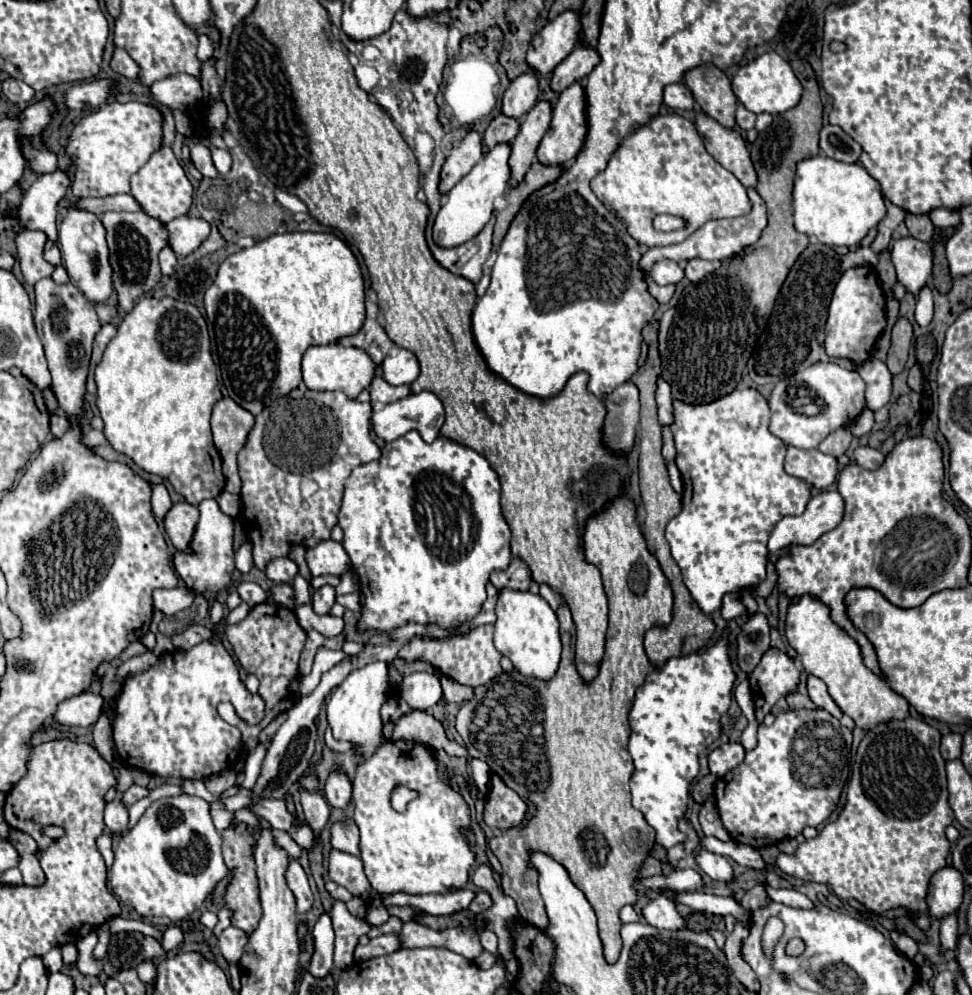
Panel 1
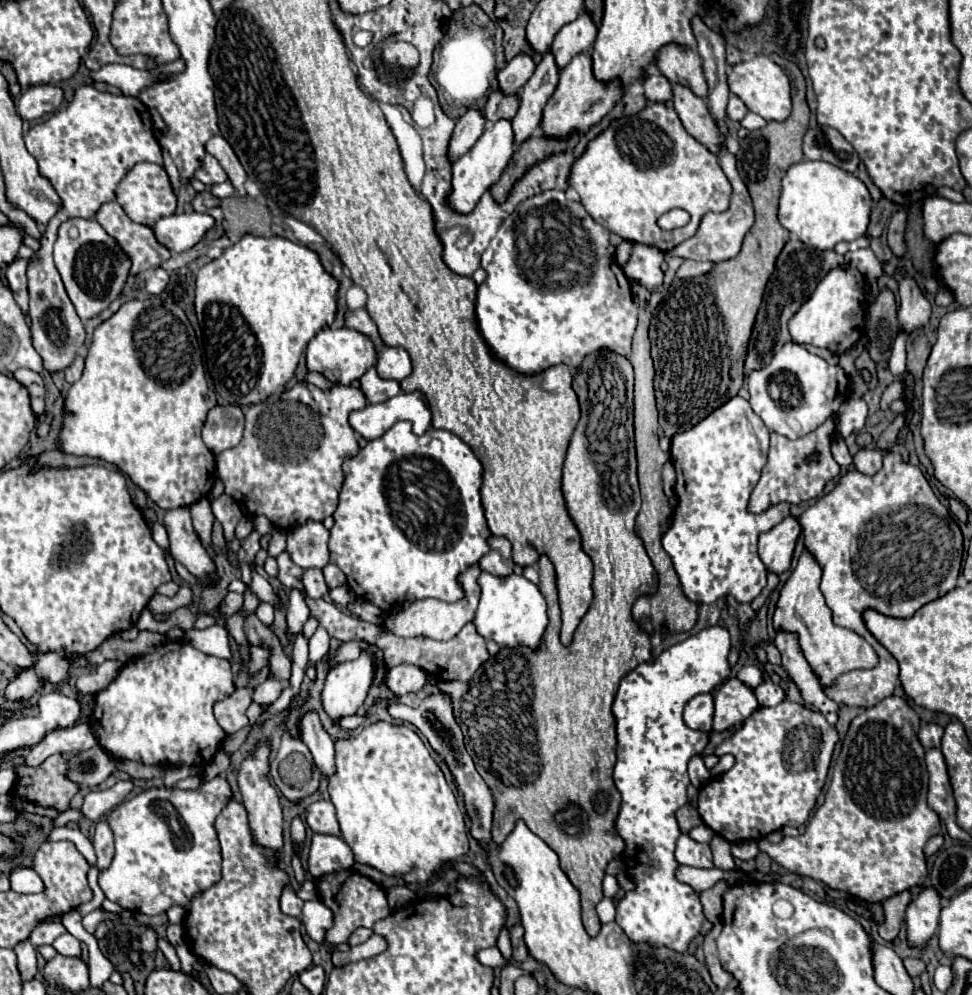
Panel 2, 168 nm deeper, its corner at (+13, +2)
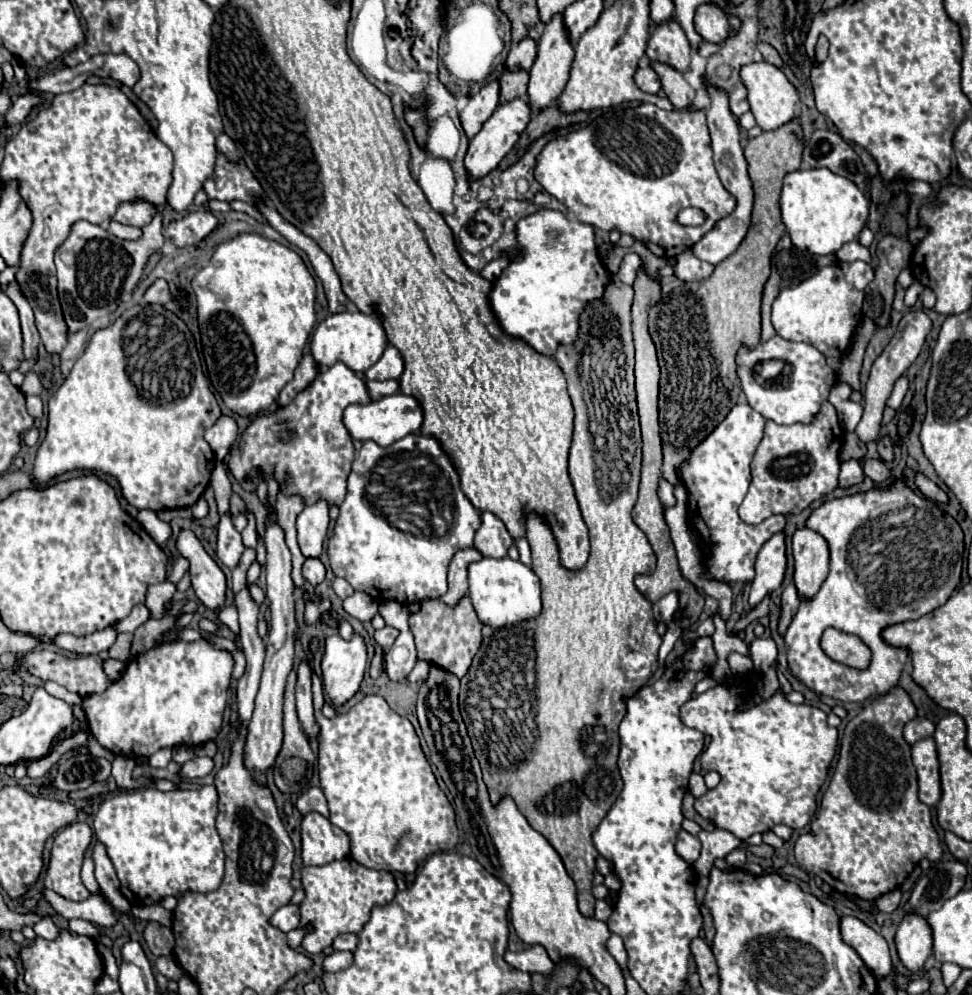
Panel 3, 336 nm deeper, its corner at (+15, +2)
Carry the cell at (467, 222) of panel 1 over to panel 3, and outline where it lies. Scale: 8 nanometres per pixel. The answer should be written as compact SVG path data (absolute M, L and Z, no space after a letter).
M513 98L513 100L497 106L497 110L491 114L491 118L479 130L479 134L475 138L471 138L471 144L469 144L469 150L465 156L465 166L467 166L467 172L471 174L473 180L487 176L491 170L495 170L499 166L503 156L519 140L519 134L525 130L529 118L531 118L531 106L525 98Z

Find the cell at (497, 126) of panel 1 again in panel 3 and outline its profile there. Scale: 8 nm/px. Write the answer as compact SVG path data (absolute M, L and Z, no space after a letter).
M505 70L499 84L501 84L501 102L509 102L517 96L525 96L527 84L529 84L529 72L525 72L525 70L517 70L517 72Z

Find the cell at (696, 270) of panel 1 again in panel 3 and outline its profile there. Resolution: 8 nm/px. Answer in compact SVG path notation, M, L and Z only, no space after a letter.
M685 250L683 254L677 256L677 266L675 266L675 276L679 280L703 280L707 276L711 276L713 266L709 262L699 260L691 250Z

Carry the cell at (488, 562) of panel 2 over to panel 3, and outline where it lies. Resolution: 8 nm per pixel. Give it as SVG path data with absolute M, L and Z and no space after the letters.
M481 512L481 526L475 534L475 548L483 556L505 558L511 544L513 544L513 538L507 532L505 524L495 514Z

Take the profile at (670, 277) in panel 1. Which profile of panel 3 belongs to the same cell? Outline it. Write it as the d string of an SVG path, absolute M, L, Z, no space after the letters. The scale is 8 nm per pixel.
M625 254L625 258L621 260L621 266L619 266L619 272L617 272L621 282L633 284L635 282L635 274L641 268L641 264L643 262L641 262L641 258L637 254Z

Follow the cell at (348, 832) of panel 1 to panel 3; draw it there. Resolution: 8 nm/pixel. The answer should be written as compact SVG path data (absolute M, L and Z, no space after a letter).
M307 788L299 798L297 798L297 810L301 814L309 814L309 812L319 812L323 816L329 816L327 810L327 800L321 788Z

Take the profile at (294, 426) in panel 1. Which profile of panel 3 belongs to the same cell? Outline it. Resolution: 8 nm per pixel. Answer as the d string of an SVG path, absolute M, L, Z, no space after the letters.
M337 362L323 368L313 384L301 390L289 406L261 414L249 424L239 448L231 452L229 468L233 476L245 490L255 490L257 468L261 468L265 480L269 474L275 474L285 494L301 494L307 504L323 498L339 506L345 498L347 476L355 460L355 448L341 416L349 404L367 404L369 400L365 380L349 366Z

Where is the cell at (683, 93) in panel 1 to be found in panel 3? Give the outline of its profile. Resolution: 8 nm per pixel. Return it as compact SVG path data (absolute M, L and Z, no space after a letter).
M637 68L637 72L633 74L633 80L635 80L635 84L637 84L643 92L657 94L657 92L661 90L659 76L655 74L653 68Z

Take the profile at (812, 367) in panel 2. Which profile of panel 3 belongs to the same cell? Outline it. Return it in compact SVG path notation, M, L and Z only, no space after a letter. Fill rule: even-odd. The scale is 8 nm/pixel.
M773 336L771 340L761 342L755 348L741 346L737 352L737 376L741 380L741 388L747 396L749 406L753 410L757 410L763 418L773 420L777 424L795 424L795 422L809 424L813 420L813 416L819 412L821 402L827 400L829 390L837 382L835 372L827 366L825 356L821 352L817 352L817 348L813 348L811 344L803 344L803 342L789 342L789 340L783 340L781 336ZM773 358L783 360L791 366L791 376L789 376L787 386L765 388L757 380L753 380L753 368L759 362L773 360Z

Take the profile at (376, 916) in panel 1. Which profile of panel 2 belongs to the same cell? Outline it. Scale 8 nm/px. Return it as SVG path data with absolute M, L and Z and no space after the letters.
M345 870L345 872L337 872L337 874L319 878L317 890L319 890L321 902L327 904L335 914L335 924L327 932L327 942L331 942L335 946L341 942L347 942L355 928L359 928L359 926L371 928L375 922L379 922L391 914L391 910L387 906L385 890L379 884L375 884L373 880L369 880L367 876L357 874L355 870Z

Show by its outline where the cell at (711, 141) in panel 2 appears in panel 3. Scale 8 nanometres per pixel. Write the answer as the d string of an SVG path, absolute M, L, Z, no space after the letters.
M651 62L651 68L657 72L657 76L661 80L661 88L665 90L667 98L671 100L671 104L677 110L685 110L687 106L693 104L695 90L685 82L681 72L677 72L673 66L669 66L665 62Z

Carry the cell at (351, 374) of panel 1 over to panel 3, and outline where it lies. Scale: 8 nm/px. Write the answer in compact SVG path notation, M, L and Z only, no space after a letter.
M373 308L371 314L363 314L357 310L331 314L315 328L313 342L311 342L311 354L317 364L333 366L335 362L343 362L353 372L365 372L381 358L381 352L385 348L387 348L387 336L383 328L383 314L377 308Z

